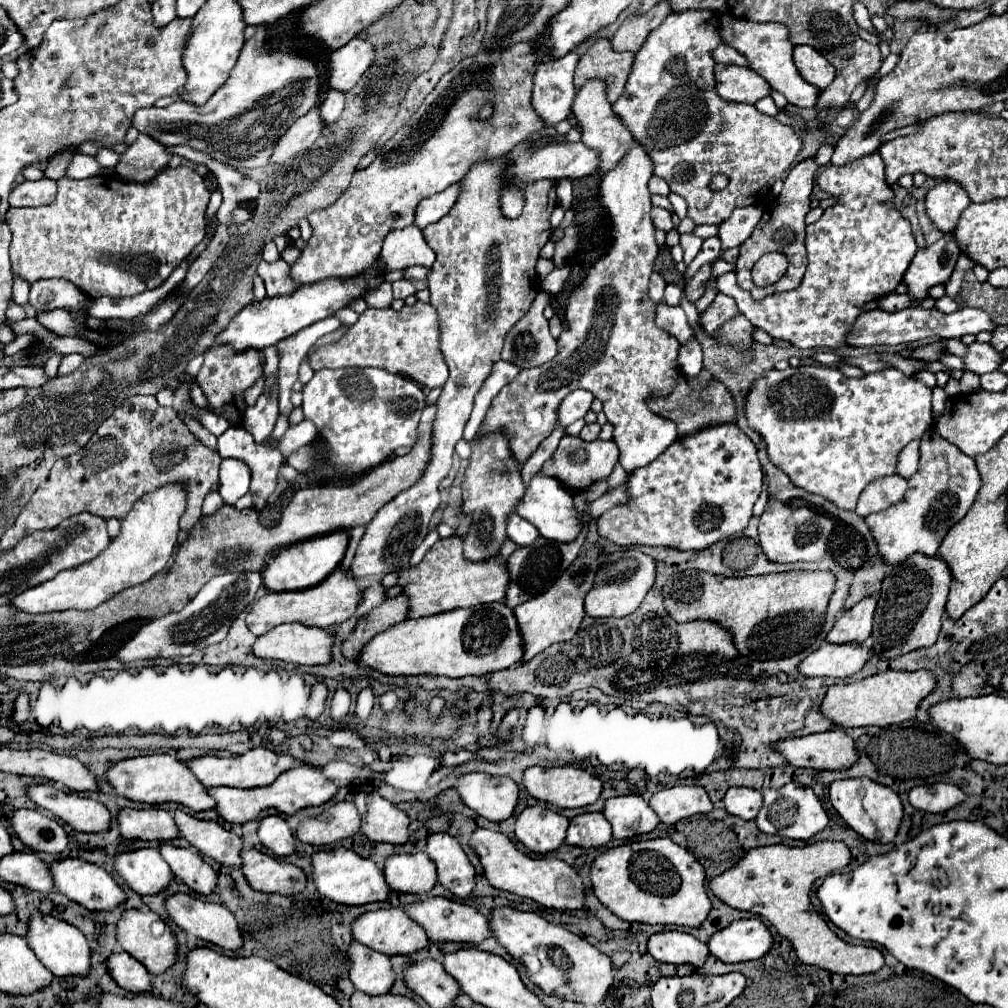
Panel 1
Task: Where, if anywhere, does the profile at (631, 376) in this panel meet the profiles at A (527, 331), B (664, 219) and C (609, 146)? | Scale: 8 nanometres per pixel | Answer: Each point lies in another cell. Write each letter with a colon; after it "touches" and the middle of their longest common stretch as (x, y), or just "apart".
A: touches (545, 362)
B: touches (651, 218)
C: touches (619, 160)

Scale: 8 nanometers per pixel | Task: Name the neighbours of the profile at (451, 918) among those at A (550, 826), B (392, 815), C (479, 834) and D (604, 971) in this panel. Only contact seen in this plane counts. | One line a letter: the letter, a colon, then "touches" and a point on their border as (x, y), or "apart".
A: apart
B: apart
C: apart
D: touches (487, 925)

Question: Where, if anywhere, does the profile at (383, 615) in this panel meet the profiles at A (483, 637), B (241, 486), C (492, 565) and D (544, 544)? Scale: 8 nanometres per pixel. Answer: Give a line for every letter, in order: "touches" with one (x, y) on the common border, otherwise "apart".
A: touches (378, 634)
B: apart
C: touches (408, 602)
D: apart

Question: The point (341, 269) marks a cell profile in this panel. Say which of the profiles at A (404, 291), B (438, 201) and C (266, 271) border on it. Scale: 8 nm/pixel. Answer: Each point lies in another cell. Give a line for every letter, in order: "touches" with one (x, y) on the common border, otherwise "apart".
A: apart
B: touches (430, 196)
C: touches (294, 277)

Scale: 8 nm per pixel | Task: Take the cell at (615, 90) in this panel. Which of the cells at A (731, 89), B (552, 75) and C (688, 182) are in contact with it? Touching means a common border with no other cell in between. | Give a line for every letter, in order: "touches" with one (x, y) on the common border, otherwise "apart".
A: apart
B: touches (574, 73)
C: touches (626, 81)

